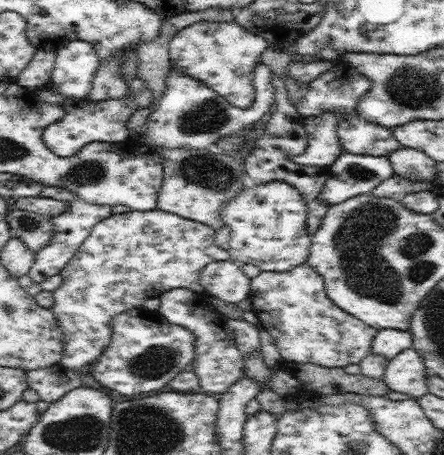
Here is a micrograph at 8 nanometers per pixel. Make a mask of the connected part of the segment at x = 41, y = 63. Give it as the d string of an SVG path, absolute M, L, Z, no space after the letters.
M38 49L32 61L18 76L17 83L33 91L50 83L51 73L55 68L55 56L54 51L46 52Z

